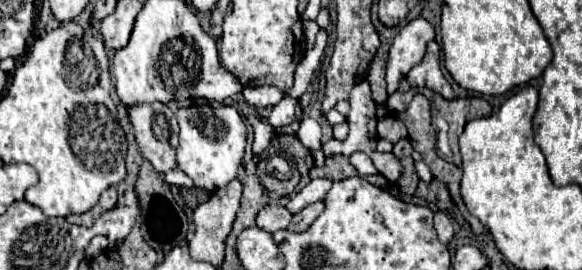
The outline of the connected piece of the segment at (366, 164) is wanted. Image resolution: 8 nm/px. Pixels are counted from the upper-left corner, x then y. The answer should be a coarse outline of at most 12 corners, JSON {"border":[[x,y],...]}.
{"border":[[353,153],[351,165],[359,175],[377,173],[373,161],[365,153]]}

